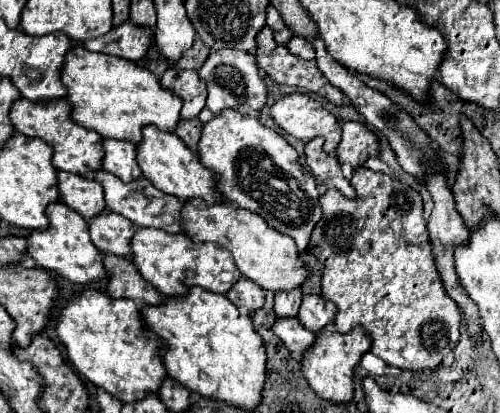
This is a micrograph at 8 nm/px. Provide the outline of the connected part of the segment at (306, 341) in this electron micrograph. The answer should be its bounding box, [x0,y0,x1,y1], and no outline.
[275,318,315,356]

